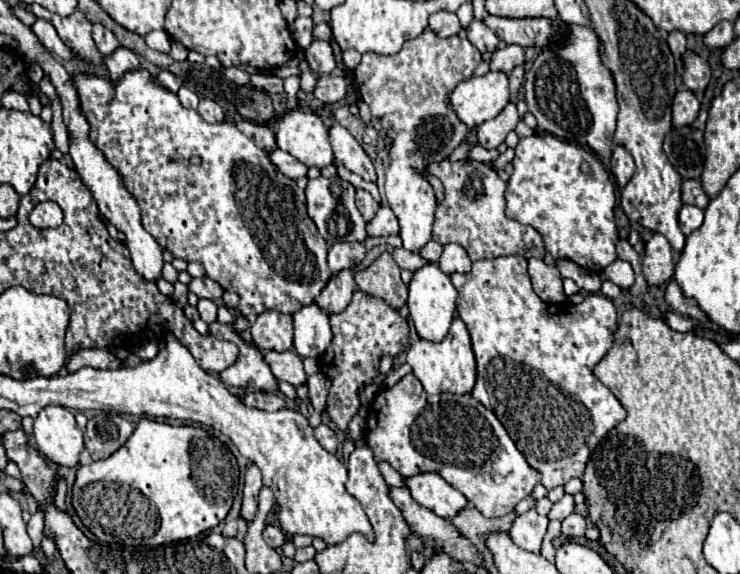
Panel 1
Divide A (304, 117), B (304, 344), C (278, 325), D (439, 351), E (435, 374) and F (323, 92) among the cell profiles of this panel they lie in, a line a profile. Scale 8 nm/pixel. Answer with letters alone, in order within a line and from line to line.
A
B
C
D E
F

